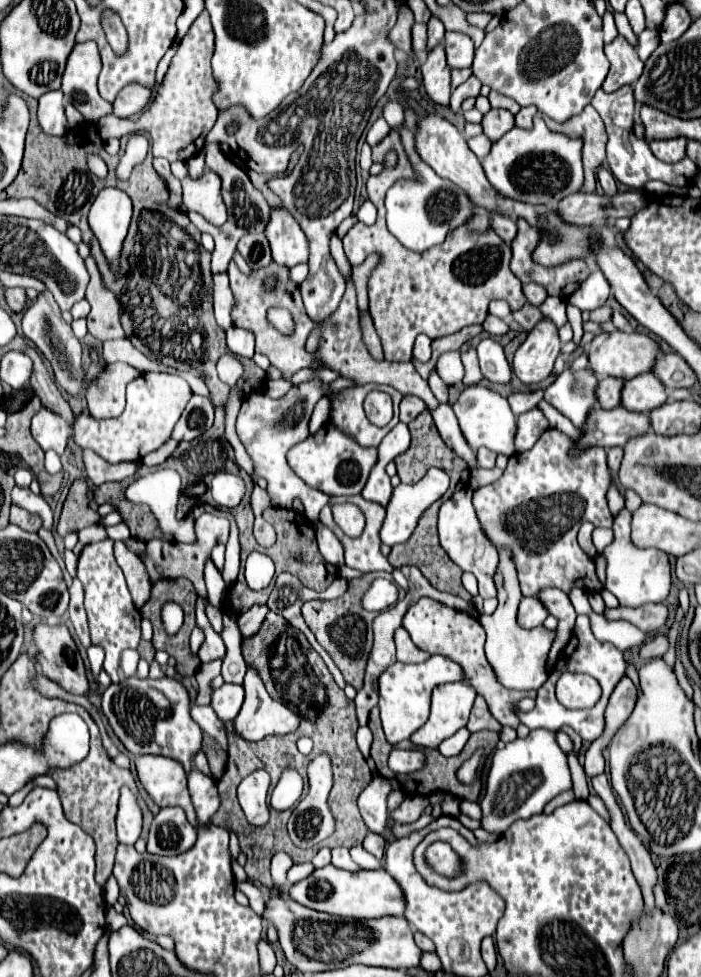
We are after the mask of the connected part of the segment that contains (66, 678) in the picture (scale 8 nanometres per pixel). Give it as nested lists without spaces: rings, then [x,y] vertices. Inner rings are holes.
[[[37,625],[35,645],[39,649],[37,661],[51,681],[59,683],[63,689],[71,693],[89,693],[87,671],[67,625]]]

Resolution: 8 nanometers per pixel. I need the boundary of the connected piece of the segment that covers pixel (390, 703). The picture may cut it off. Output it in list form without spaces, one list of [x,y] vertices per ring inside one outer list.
[[[433,655],[431,659],[417,663],[417,665],[405,665],[395,663],[391,665],[381,677],[379,677],[379,709],[381,709],[381,721],[383,731],[387,735],[387,741],[391,745],[397,745],[403,739],[409,739],[421,725],[425,725],[429,717],[429,701],[431,691],[449,681],[465,681],[465,675],[461,673],[461,665],[455,661],[449,661],[449,657]]]

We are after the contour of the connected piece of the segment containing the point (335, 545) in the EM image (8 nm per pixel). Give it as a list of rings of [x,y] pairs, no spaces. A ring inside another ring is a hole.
[[[325,525],[317,527],[317,543],[319,543],[319,551],[325,561],[329,561],[333,565],[343,565],[343,561],[345,561],[343,545],[329,527],[325,527]]]

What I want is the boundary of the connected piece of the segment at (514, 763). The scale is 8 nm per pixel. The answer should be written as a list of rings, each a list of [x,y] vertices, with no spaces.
[[[535,729],[525,739],[515,739],[507,743],[505,749],[493,753],[491,769],[487,775],[487,791],[479,799],[483,809],[483,829],[505,833],[517,819],[539,815],[553,797],[567,789],[571,789],[571,773],[567,755],[557,745],[557,733]]]

